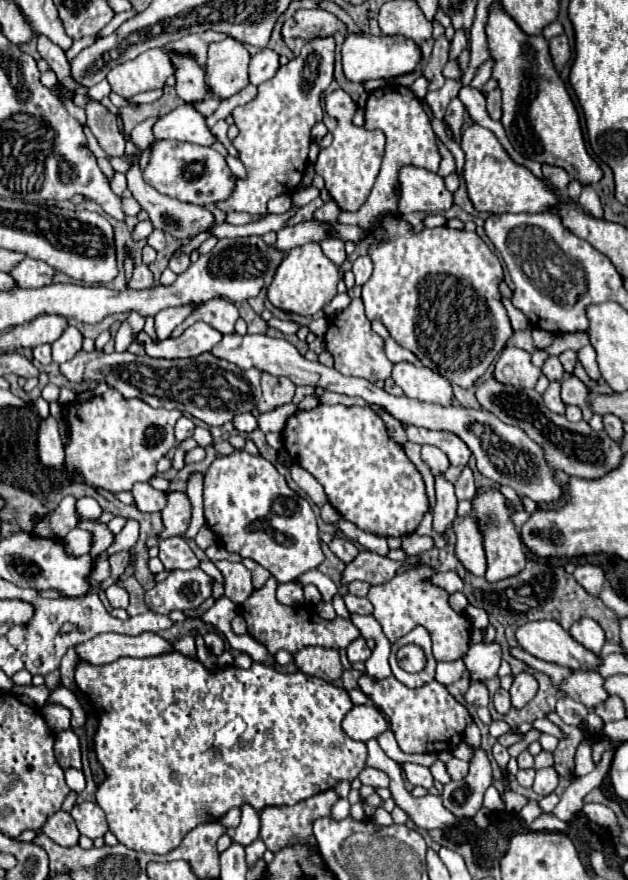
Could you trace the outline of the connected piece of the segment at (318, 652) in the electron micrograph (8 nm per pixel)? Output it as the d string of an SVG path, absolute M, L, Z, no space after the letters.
M309 646L295 654L297 668L307 676L317 676L327 682L335 682L343 674L343 666L339 660L339 650Z

